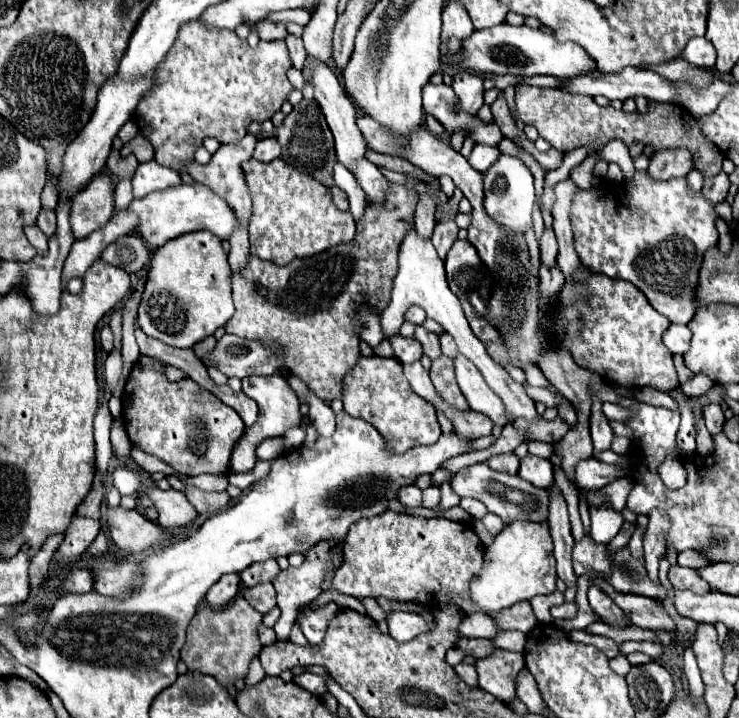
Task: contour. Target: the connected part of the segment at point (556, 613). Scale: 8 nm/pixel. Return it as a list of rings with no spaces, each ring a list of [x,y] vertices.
[[[564,602],[562,606],[550,608],[550,614],[552,614],[554,620],[558,620],[558,618],[574,618],[576,616],[576,604],[574,602],[570,602],[570,604]]]

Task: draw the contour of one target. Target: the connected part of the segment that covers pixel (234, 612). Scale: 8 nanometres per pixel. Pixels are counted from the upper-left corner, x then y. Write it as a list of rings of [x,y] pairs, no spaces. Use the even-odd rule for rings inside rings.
[[[238,596],[224,608],[202,608],[196,612],[188,626],[186,642],[182,646],[180,658],[186,662],[188,670],[198,670],[202,674],[216,676],[222,686],[234,684],[236,678],[244,678],[248,664],[260,654],[262,644],[258,640],[258,626],[262,624],[262,614],[258,614],[244,596]]]

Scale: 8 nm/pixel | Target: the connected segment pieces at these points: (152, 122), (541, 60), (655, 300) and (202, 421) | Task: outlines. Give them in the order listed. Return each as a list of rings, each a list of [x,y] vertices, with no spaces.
[[[200,20],[182,24],[174,46],[158,66],[152,90],[140,98],[134,110],[140,134],[154,146],[154,160],[160,166],[184,174],[183,165],[194,160],[195,150],[202,145],[203,138],[216,138],[220,144],[240,142],[246,136],[248,124],[264,122],[280,110],[286,94],[292,90],[292,84],[286,78],[290,66],[292,62],[284,40],[260,42],[258,48],[250,48],[248,42],[236,36],[236,32],[206,26]]]
[[[500,24],[490,30],[474,30],[464,44],[464,70],[478,74],[548,74],[556,78],[570,78],[596,70],[594,60],[586,50],[574,42],[556,42],[544,30],[532,30],[528,26]]]
[[[636,172],[632,184],[624,188],[624,204],[620,200],[606,200],[604,188],[578,190],[572,200],[572,232],[574,248],[580,256],[580,262],[586,264],[592,272],[606,274],[608,278],[622,278],[634,282],[636,288],[644,292],[648,302],[664,314],[674,324],[688,324],[696,312],[698,298],[698,272],[702,256],[708,248],[716,246],[718,230],[714,226],[716,212],[708,200],[702,200],[702,194],[692,194],[686,178],[674,178],[666,182],[654,182],[646,172]]]
[[[136,364],[130,372],[122,392],[124,426],[128,436],[132,434],[130,440],[186,476],[230,472],[232,450],[244,432],[242,418],[194,380],[168,382],[162,370],[164,364]]]

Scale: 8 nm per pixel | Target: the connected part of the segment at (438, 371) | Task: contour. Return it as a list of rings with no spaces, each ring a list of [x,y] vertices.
[[[440,356],[432,362],[430,368],[430,380],[436,388],[436,392],[440,394],[440,398],[444,402],[448,402],[450,406],[454,406],[456,410],[468,410],[466,398],[462,396],[458,384],[456,384],[456,376],[454,376],[454,360],[448,356]]]

